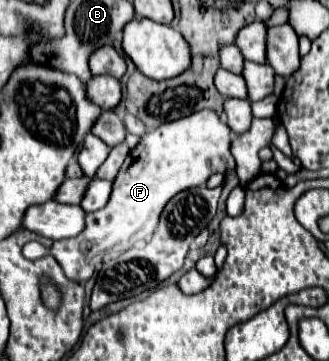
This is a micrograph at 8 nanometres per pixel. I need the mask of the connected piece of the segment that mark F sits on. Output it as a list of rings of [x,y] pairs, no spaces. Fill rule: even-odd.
[[[203,109],[201,113],[193,113],[181,121],[161,125],[159,129],[145,133],[139,145],[129,153],[119,175],[115,177],[109,205],[97,213],[87,215],[83,233],[73,239],[55,241],[50,249],[37,241],[28,242],[23,246],[22,254],[26,259],[34,261],[51,253],[71,281],[85,283],[93,275],[95,265],[101,261],[107,249],[123,241],[127,241],[129,249],[135,241],[153,235],[161,209],[175,193],[181,189],[205,185],[213,173],[227,175],[233,169],[235,159],[231,155],[231,129],[217,113]]]

